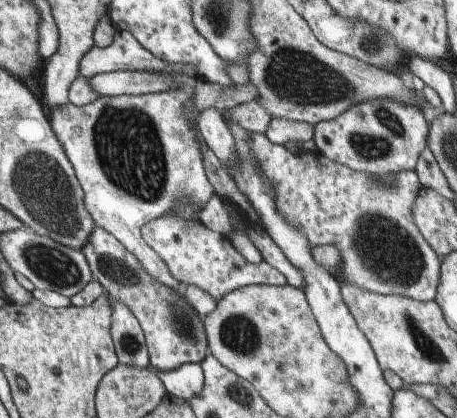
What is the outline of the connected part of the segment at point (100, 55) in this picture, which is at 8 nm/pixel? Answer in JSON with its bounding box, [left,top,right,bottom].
[78,31,201,78]

